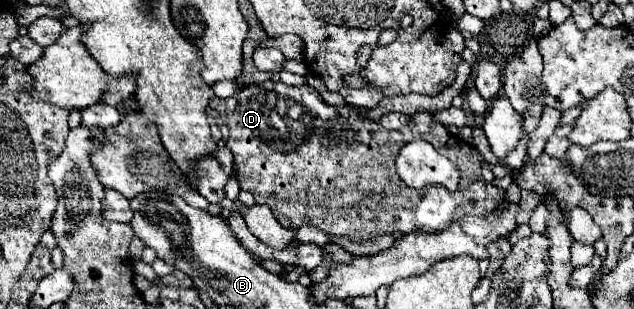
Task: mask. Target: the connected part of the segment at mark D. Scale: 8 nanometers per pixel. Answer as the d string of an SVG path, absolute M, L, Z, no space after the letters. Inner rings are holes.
M273 80L241 88L239 94L235 92L229 98L211 98L209 106L221 116L221 120L229 128L229 138L225 146L233 152L233 166L241 190L251 192L257 204L267 204L273 210L273 216L279 220L279 224L289 230L313 226L325 234L349 238L361 244L365 240L371 240L379 232L439 232L467 214L487 216L495 212L505 200L505 192L501 188L497 188L495 184L487 184L483 180L477 150L465 144L461 138L449 134L449 130L443 124L433 122L431 114L411 116L409 124L403 130L385 130L379 122L371 122L357 116L355 106L327 106L323 98L307 84L289 86ZM413 132L417 138L433 144L433 148L437 148L439 154L447 156L459 166L461 182L455 192L435 186L413 190L401 182L395 170L395 158L405 140L413 140Z

